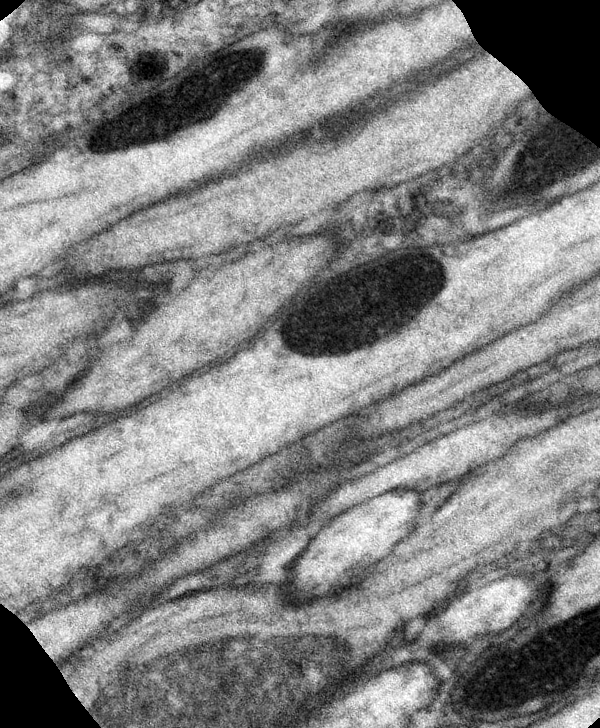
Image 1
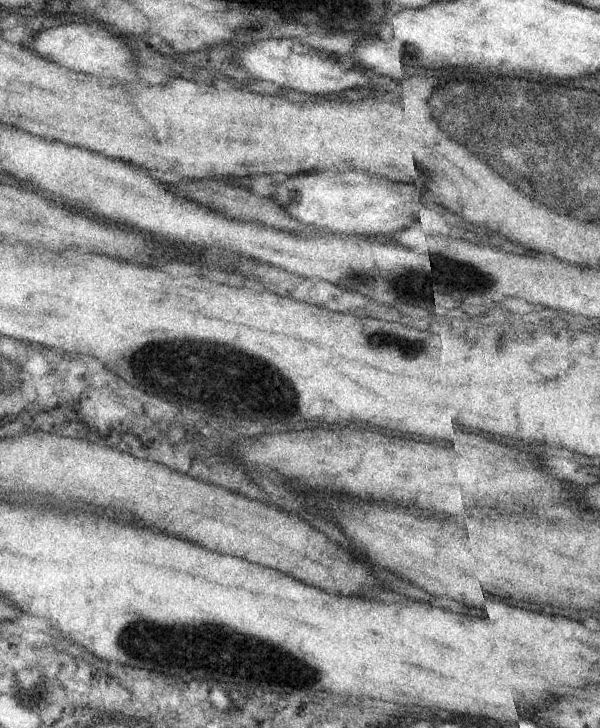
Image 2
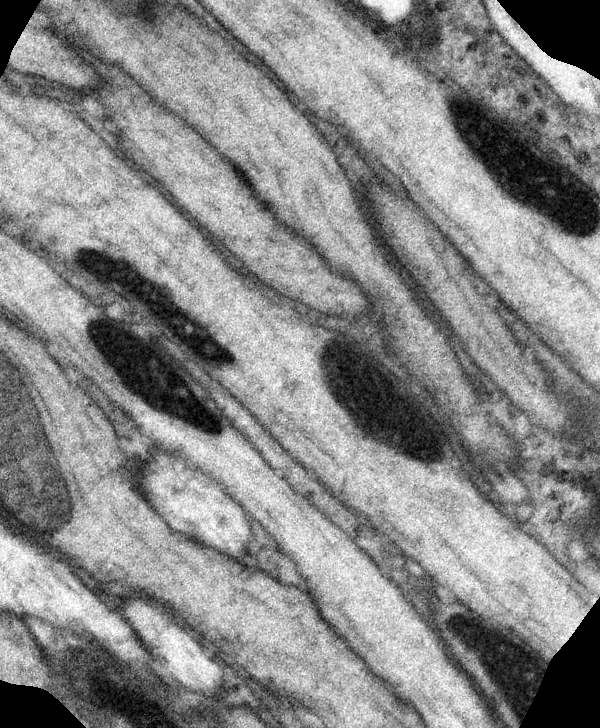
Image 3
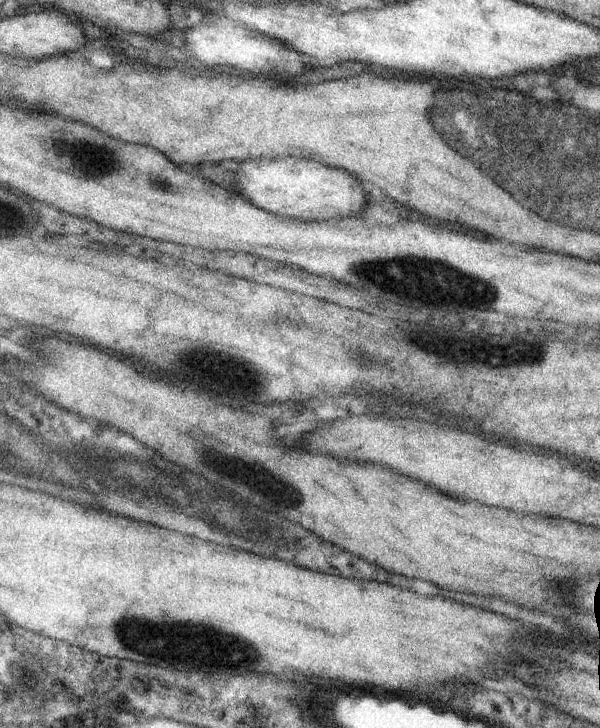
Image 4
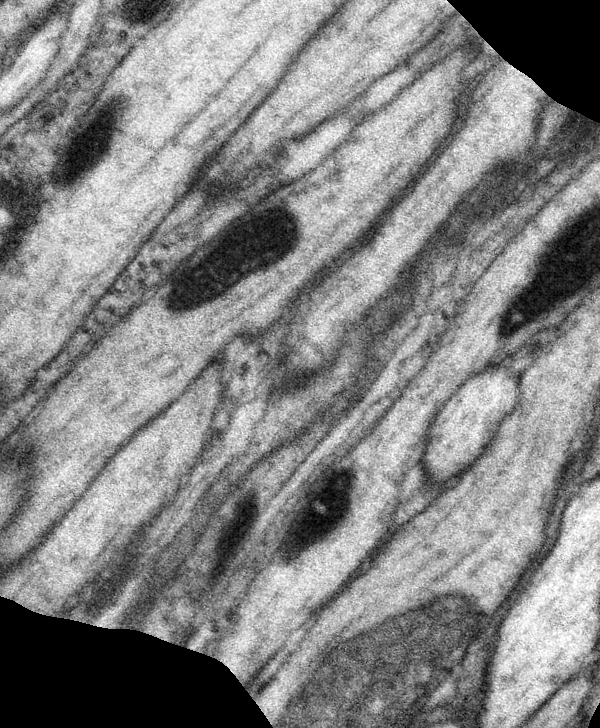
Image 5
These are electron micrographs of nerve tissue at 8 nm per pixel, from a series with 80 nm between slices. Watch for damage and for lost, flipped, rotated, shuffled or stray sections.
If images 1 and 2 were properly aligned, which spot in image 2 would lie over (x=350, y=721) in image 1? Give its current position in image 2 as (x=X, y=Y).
(x=489, y=48)

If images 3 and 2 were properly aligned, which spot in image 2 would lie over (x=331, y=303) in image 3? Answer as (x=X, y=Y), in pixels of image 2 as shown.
(x=305, y=442)

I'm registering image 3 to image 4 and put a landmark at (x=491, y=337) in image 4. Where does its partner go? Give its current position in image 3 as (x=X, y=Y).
(x=121, y=293)

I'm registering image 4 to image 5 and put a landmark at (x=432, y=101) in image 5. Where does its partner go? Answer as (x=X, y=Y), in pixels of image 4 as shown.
(x=6, y=355)

